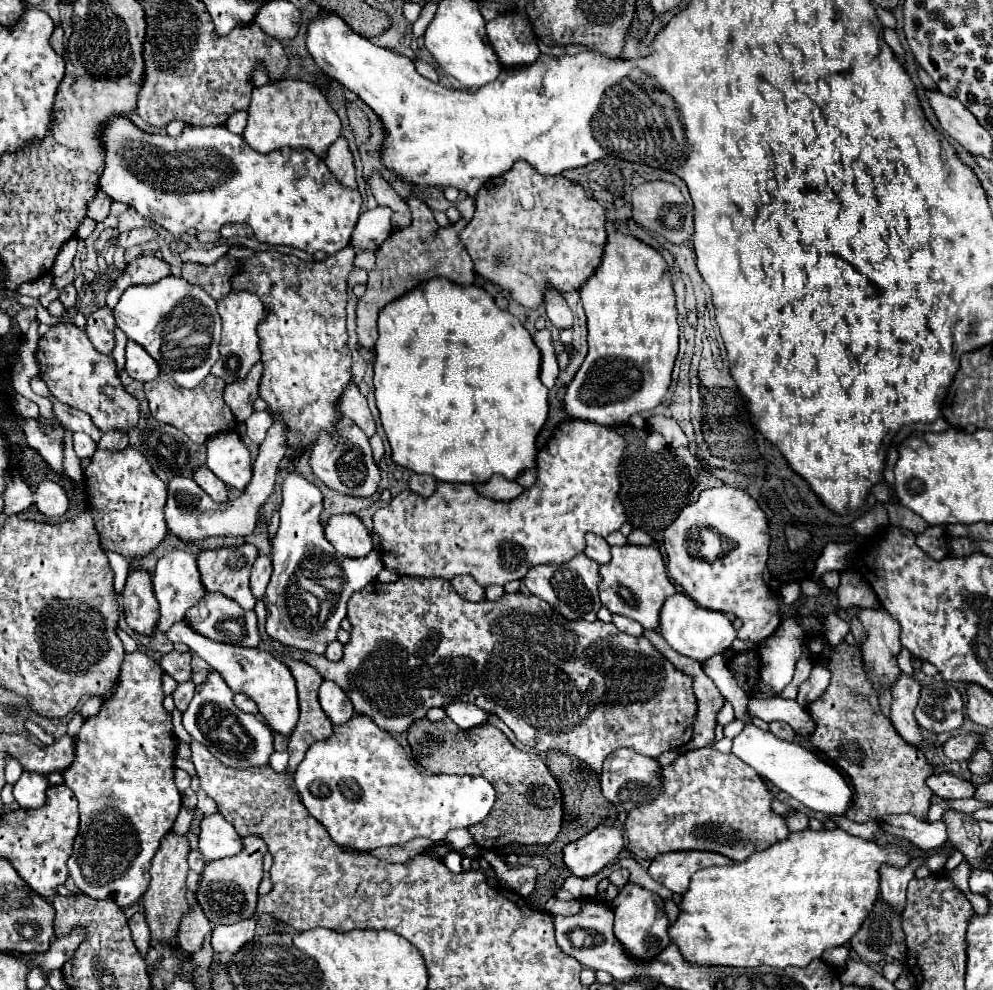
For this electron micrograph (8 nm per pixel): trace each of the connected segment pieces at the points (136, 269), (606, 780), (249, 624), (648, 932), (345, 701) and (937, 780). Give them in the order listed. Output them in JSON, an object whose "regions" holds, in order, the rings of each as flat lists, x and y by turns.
{"regions":[[[139,256,135,260,131,260,127,264,125,272,117,278,115,286,107,292,107,306,113,308,127,286,155,284,157,280,161,280,161,278,165,278,169,274,171,274,171,266,165,260,157,258,157,256]],[[619,748,617,752,611,752,603,762,603,772,599,778,601,778,603,796,611,804,615,804,619,810,625,810,625,812,631,812,633,808,639,808,641,804,649,804,653,796,663,792,661,764,655,758,633,752,633,748]],[[205,594,205,600,201,600,201,604,195,604,193,608,189,608,189,612,185,614,185,620,189,620,189,628,193,628,195,632,201,632,201,636,217,640,217,642,225,642,225,644,233,644,233,646,259,646,259,630,257,630,257,616,255,612,243,612,243,608,225,598,223,594]],[[627,884,619,890,617,898,611,902,615,912,615,936,623,942,631,956,639,958,653,958,659,954,671,940,669,940,669,920,665,914,665,902,653,892,639,884]],[[323,680,321,688,319,688,319,704,321,704,323,712,329,716,329,720,333,722,333,726,347,724,349,718,355,716,355,710,351,706,349,698,331,680]],[[933,774,929,776,927,780,929,788,933,790,935,796,939,798,945,798,945,800,955,800,955,798,971,798,975,794,975,788,971,786,971,782,963,780,963,778,957,778,953,774]]]}

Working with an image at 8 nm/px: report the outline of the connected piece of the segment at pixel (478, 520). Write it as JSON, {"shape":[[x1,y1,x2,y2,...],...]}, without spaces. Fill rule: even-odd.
{"shape":[[569,420,569,422,563,422,557,430,555,430,555,436,549,440,549,444,537,454,537,482,533,484,531,490,525,490,521,496,517,496,515,500,509,500,509,502,495,502,495,500,489,500,485,496,479,496,475,492,475,488,471,484,443,484,439,482,437,484,437,490,433,492,433,496,429,498,421,498,417,494,413,494,411,490,405,490,401,492,399,496,395,496,387,506,379,508,375,514,373,514,373,534,379,536,379,548,381,548,381,560,383,560,383,566,387,570,393,570,393,572,399,572,399,576,411,576,411,578,443,578,443,580,453,580,455,574,461,576,461,574,469,574,473,576,481,586,491,586,491,584,499,584,499,586,505,586,507,582,513,582,513,580,523,580,525,574,529,572,529,568,537,566,537,564,565,564,569,562,573,556,577,556,579,552,583,552,585,548,585,534,587,532,593,532,593,534,599,534,599,536,607,536,615,530,621,528,621,524,627,520,625,516,625,510,619,502,619,476,617,476,617,468,619,468,619,462,621,462,621,456,623,456,623,450,625,450,625,440,611,428,607,426,601,426,601,424,595,424,595,422,589,422,589,420]]}

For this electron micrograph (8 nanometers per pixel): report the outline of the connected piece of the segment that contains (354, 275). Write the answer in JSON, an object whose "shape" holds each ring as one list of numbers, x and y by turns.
{"shape":[[353,268,349,274,349,280,347,280,349,290,353,290,357,284,367,284,367,272,361,268]]}

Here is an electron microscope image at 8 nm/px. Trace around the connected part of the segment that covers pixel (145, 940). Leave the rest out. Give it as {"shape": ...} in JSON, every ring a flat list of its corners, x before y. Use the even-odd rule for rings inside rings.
{"shape":[[141,912,133,914,133,916,129,918,129,926,131,926,131,932,133,932,135,944,137,944,139,952,141,952,143,958,145,958,147,948,149,948,149,928,147,928,147,924,145,924,145,916,143,916]]}

